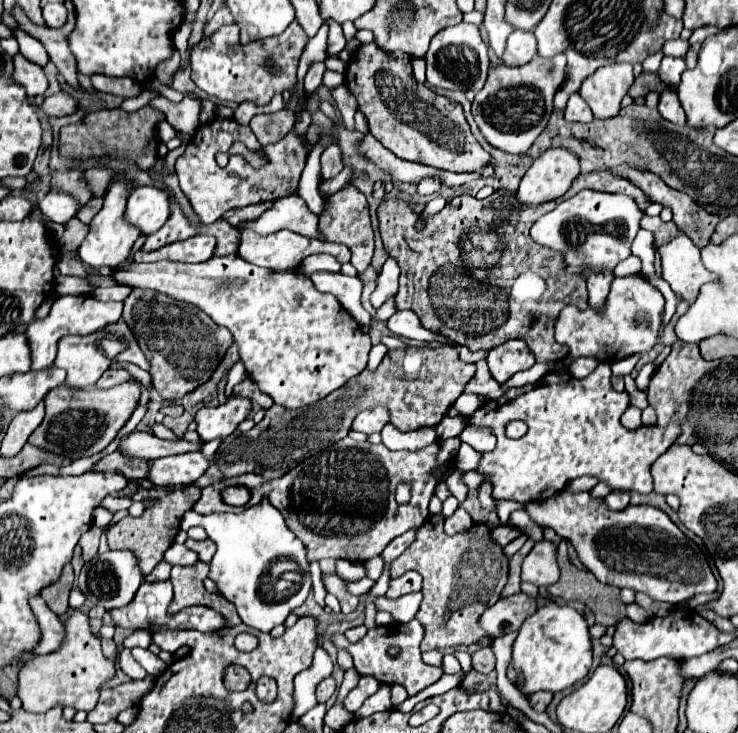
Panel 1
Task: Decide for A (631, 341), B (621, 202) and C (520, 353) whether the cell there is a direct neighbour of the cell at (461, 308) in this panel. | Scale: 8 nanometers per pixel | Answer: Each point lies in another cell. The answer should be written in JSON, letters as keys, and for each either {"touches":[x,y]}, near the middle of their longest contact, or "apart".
{"A":{"touches":[555,324]},"B":{"touches":[546,246]},"C":{"touches":[518,338]}}

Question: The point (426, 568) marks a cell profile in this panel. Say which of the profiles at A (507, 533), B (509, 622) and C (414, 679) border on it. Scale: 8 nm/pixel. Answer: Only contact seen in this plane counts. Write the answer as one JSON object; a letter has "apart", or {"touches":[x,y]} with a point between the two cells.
{"A":{"touches":[494,539]},"B":{"touches":[482,615]},"C":{"touches":[423,633]}}

